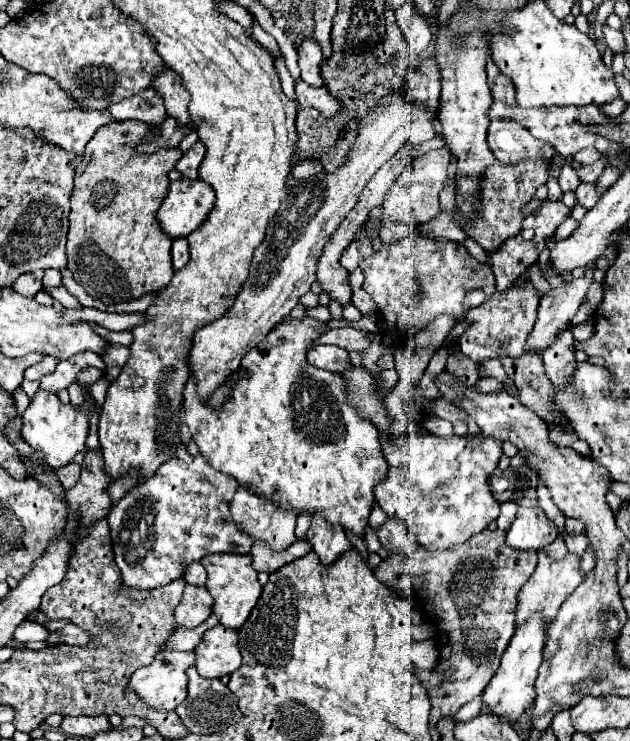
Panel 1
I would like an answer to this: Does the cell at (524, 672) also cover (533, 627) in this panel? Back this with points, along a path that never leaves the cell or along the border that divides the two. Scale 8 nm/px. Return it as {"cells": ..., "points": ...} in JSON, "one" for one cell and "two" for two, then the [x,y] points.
{"cells":"one","points":[[531,650]]}

